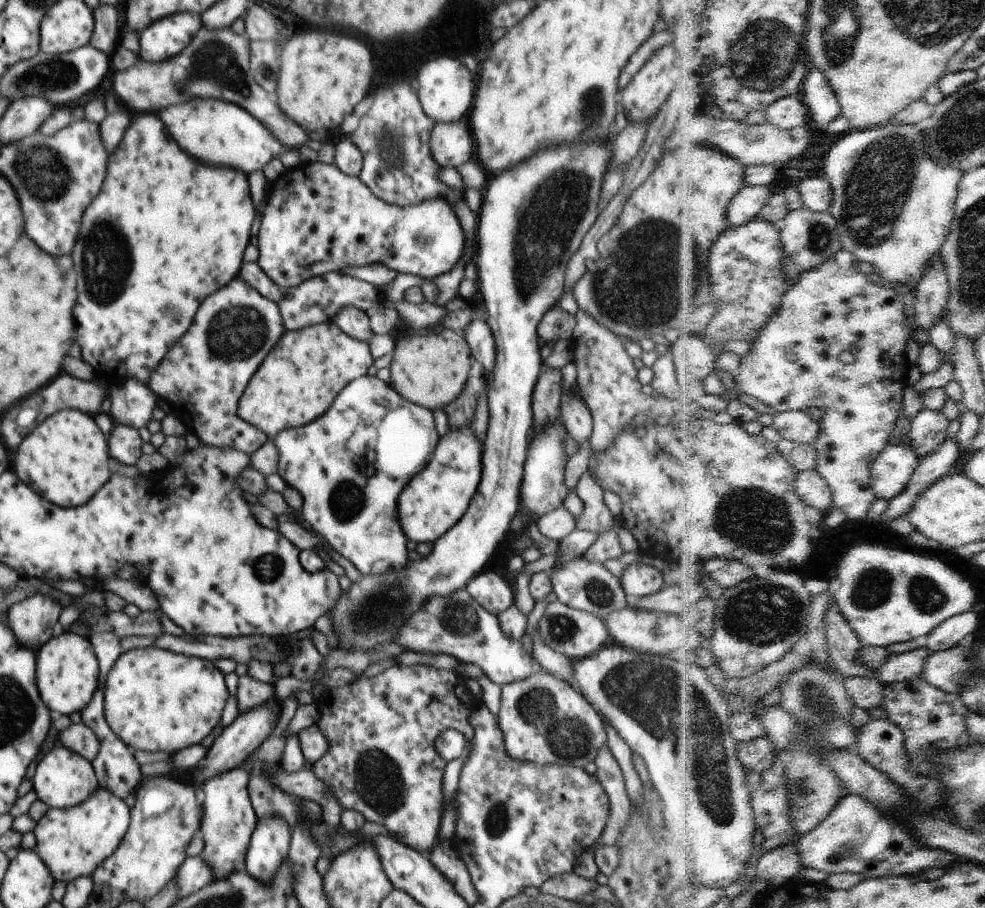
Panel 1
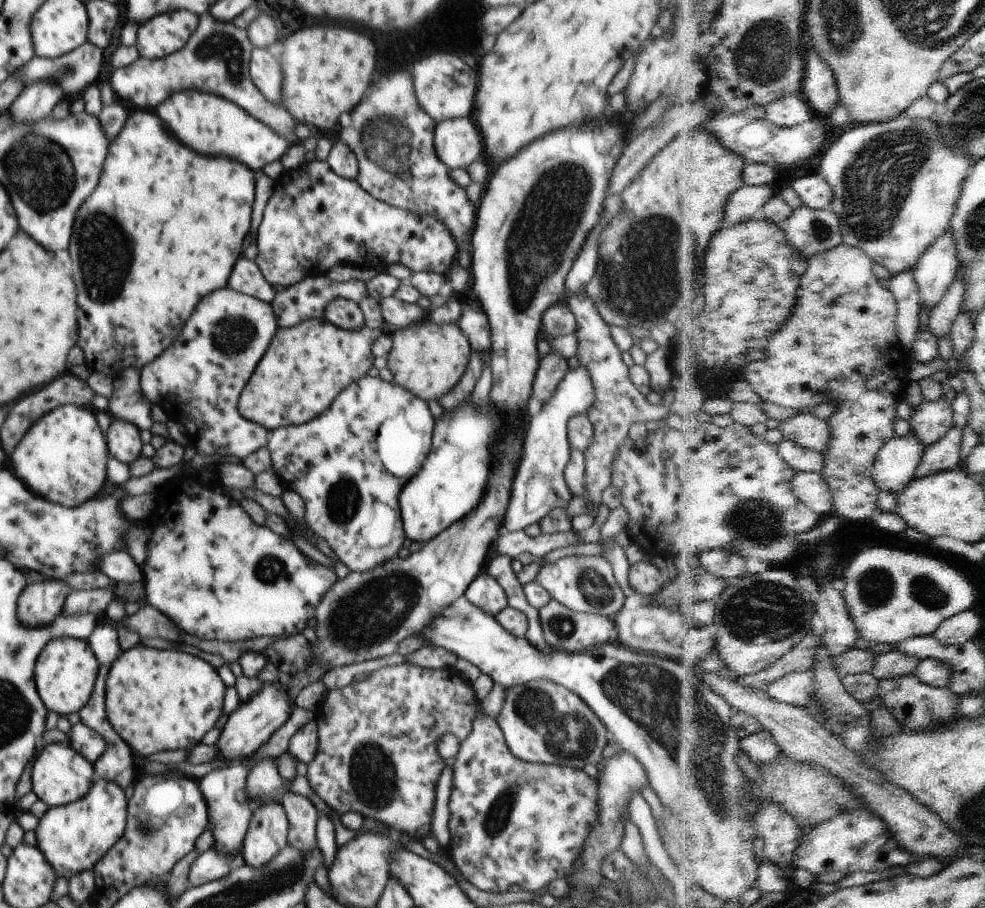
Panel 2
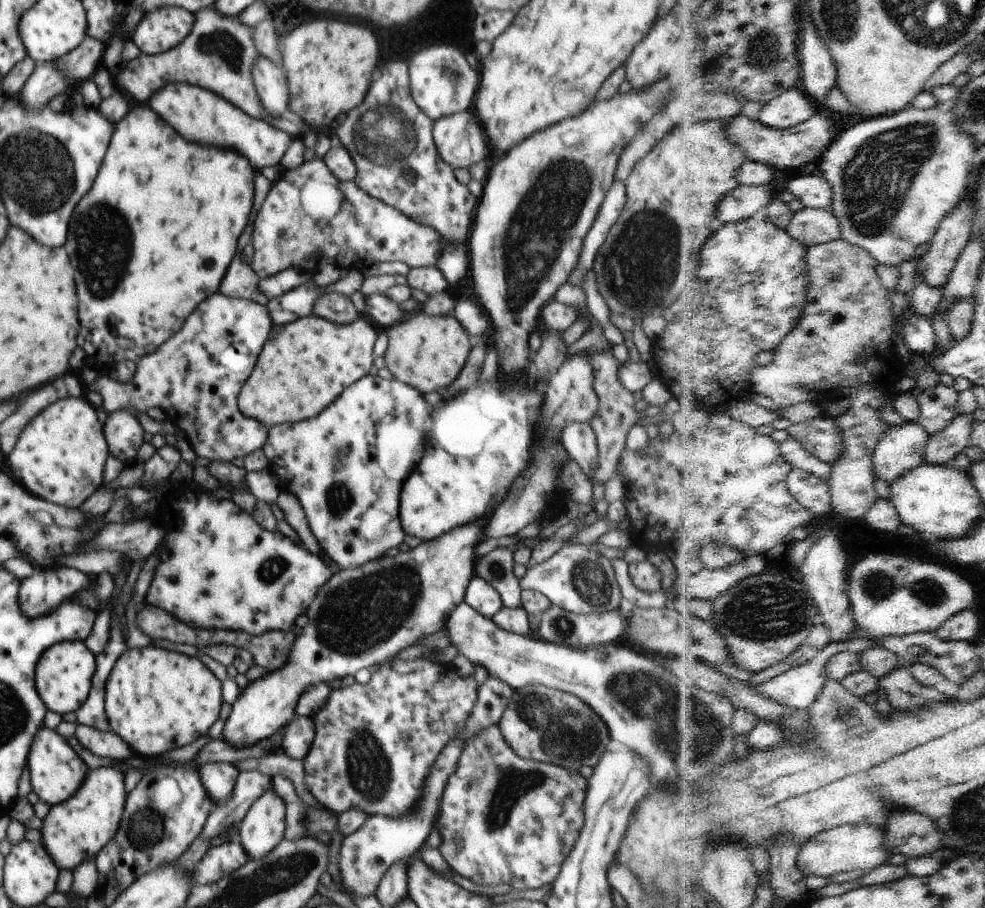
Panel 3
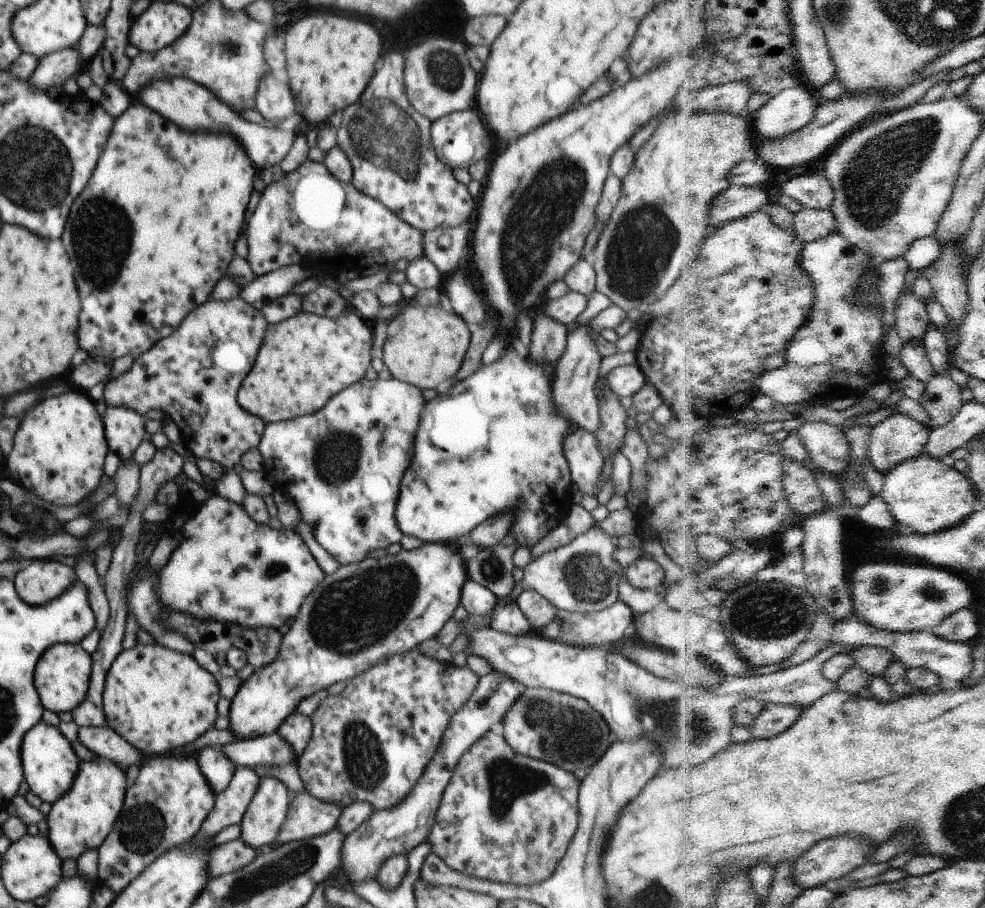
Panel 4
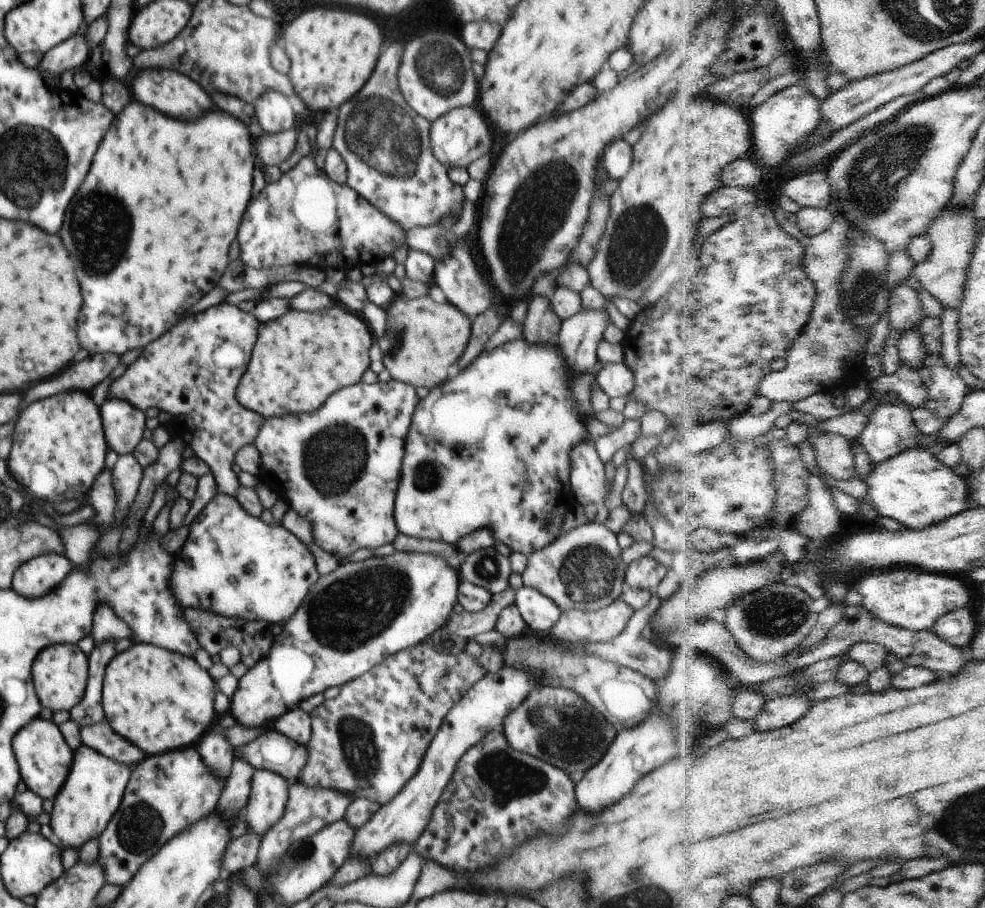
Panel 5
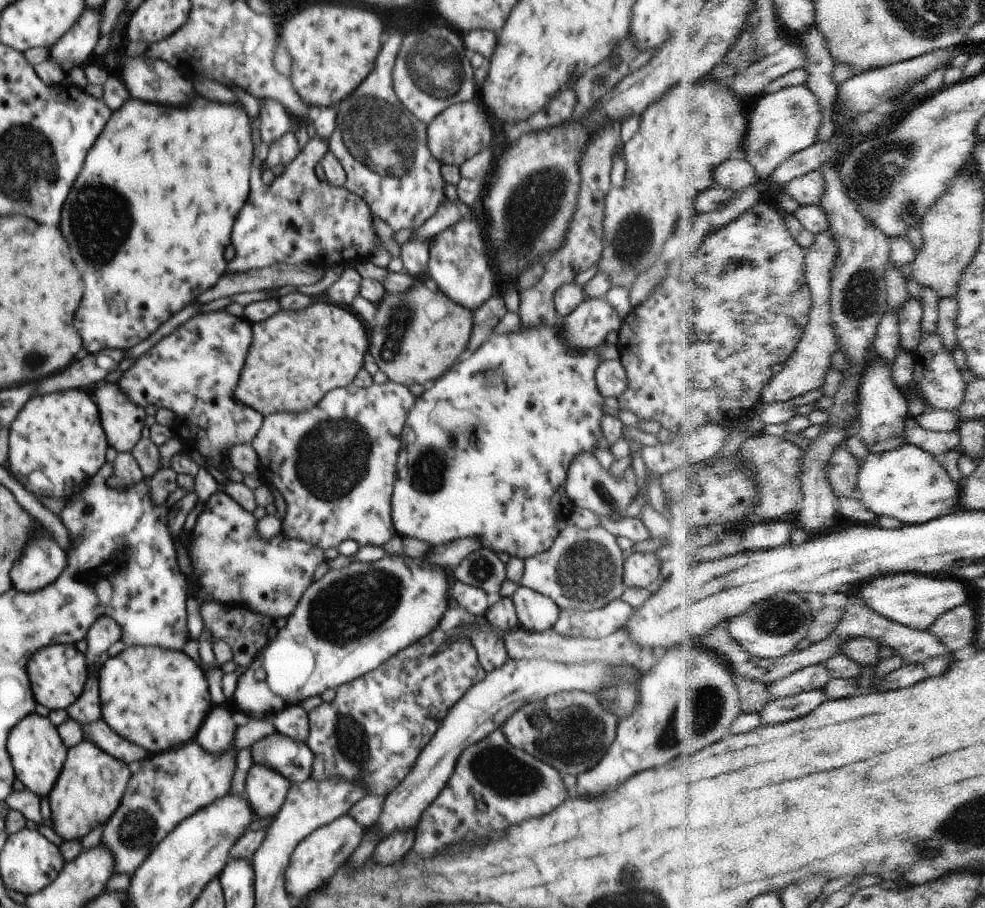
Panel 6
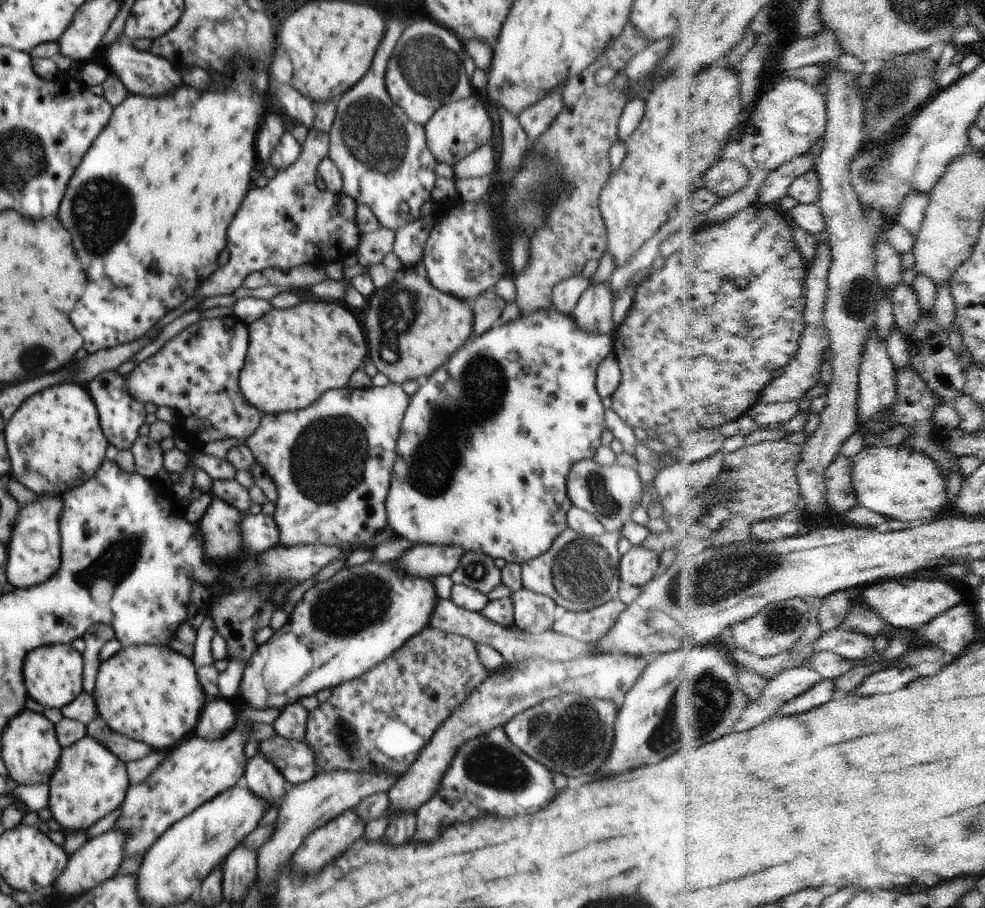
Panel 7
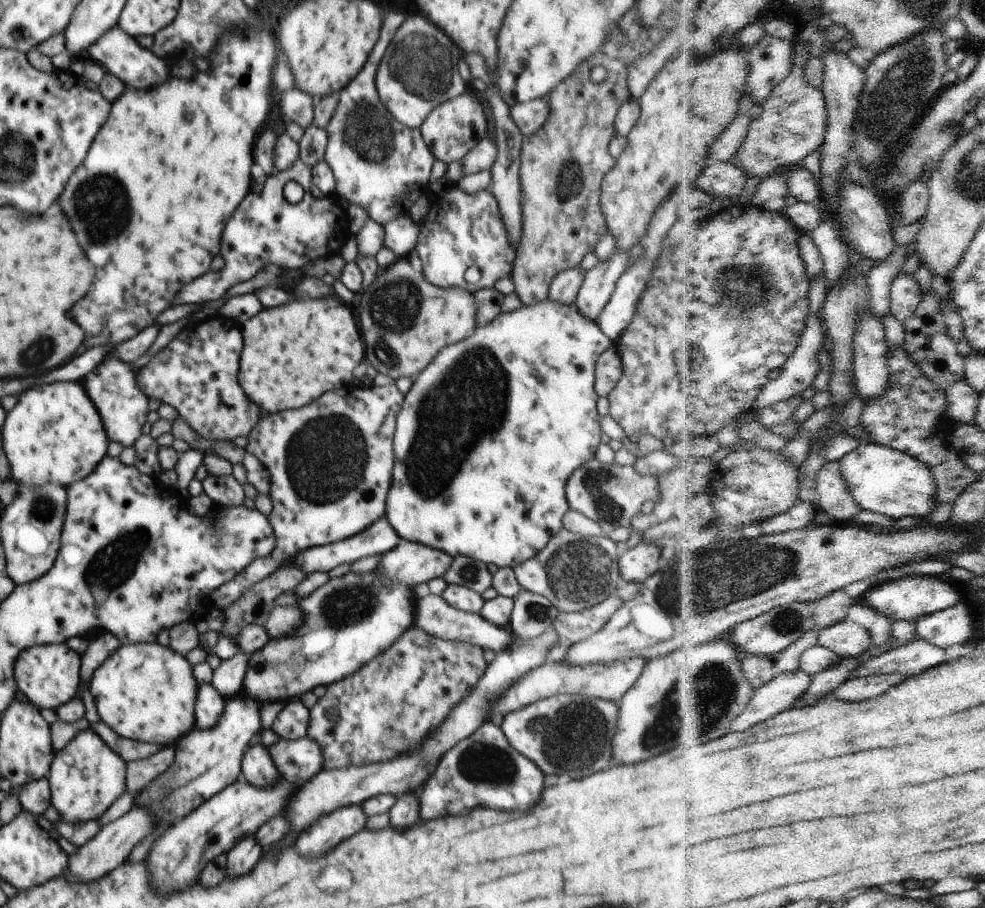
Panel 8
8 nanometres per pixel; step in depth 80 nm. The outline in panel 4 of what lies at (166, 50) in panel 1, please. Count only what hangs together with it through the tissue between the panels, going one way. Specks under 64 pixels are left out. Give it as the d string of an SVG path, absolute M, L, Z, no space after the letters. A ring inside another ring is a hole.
M154 1L131 24L129 42L140 51L155 53L170 46L190 26L192 10L172 1Z

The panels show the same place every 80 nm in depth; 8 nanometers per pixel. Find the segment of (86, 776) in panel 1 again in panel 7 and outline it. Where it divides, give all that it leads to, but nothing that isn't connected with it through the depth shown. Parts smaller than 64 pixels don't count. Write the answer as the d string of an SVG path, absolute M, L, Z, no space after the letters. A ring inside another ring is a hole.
M25 707L14 718L8 720L2 732L1 742L2 760L6 766L6 772L18 785L50 783L63 748L56 740L55 725L46 716Z

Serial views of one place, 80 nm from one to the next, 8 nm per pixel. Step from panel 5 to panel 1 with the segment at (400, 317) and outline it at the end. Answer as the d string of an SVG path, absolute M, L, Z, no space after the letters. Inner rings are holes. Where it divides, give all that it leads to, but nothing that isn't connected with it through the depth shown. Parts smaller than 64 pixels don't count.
M444 327L430 332L406 336L395 344L390 386L406 400L430 409L444 410L446 404L458 398L470 372L470 348L464 334Z

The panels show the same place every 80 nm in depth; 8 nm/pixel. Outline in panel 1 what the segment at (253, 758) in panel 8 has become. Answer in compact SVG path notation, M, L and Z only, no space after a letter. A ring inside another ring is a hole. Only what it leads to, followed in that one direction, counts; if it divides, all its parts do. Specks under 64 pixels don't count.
M280 817L258 819L245 858L247 873L270 883L289 853L291 828Z

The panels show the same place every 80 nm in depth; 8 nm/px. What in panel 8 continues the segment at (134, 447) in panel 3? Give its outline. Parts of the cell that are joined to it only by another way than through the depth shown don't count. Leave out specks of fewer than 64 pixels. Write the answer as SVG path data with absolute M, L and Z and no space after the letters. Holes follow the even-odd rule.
M106 357L82 380L88 397L100 414L108 439L111 442L122 444L124 449L133 447L142 435L141 429L147 422L149 414L148 396L140 390L138 382L136 382L138 372L140 372L140 368L135 368L132 363Z

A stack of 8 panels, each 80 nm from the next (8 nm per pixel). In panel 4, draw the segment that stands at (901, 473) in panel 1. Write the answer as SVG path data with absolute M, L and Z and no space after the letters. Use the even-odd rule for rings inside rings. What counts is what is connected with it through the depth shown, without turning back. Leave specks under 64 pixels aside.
M896 411L873 431L870 461L880 472L889 475L902 463L925 453L932 431L930 426Z

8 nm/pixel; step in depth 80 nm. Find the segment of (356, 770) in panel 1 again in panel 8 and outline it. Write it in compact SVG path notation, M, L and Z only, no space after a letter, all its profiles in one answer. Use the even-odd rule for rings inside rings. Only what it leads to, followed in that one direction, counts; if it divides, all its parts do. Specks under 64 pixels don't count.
M410 626L386 652L360 668L353 676L326 686L326 693L309 708L307 736L316 740L322 748L325 771L334 771L350 766L375 764L392 760L400 754L408 754L420 748L422 740L446 720L452 706L456 706L484 676L486 661L484 650L477 645L458 640L434 638L416 626Z

